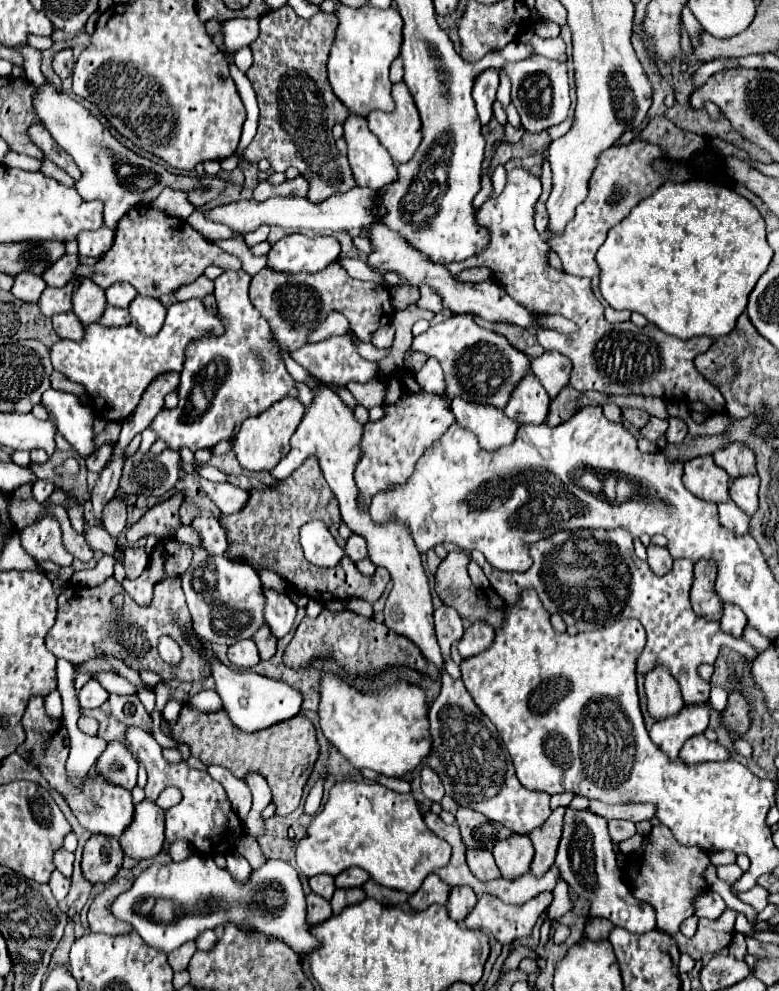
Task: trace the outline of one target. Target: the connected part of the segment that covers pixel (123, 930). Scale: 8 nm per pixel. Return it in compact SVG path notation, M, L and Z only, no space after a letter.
M118 878L94 896L94 900L88 908L88 924L90 924L92 932L104 932L104 934L128 934L128 932L132 932L130 924L118 920L110 912L110 904L118 898L118 894L126 892L128 888L130 888L130 880Z

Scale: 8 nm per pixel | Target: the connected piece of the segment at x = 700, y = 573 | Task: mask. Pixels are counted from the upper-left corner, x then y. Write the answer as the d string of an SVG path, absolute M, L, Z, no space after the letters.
M698 560L694 564L694 586L690 592L690 602L696 614L708 620L720 620L722 608L714 590L716 564L710 560Z

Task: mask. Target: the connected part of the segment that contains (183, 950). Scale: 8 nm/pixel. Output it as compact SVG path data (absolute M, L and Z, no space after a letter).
M186 942L184 946L180 946L178 950L170 952L168 954L168 962L172 966L174 972L180 972L180 970L186 970L188 968L188 962L192 958L192 954L196 952L196 944L194 942Z

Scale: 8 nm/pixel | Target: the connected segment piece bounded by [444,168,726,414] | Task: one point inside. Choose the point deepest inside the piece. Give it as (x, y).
(633, 360)

